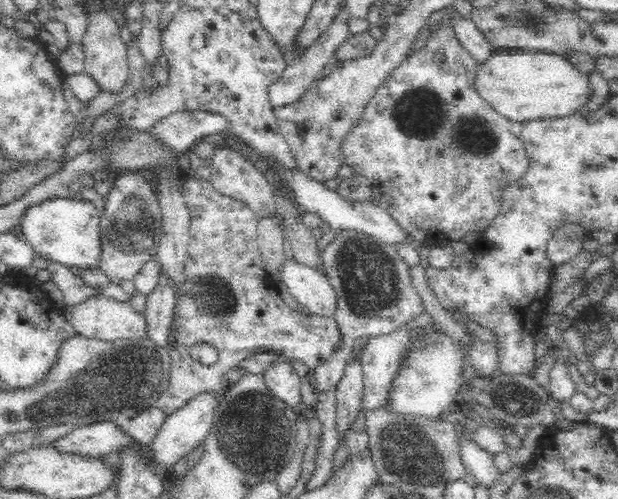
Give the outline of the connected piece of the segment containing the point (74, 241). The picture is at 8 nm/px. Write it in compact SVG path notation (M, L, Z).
M70 195L30 201L17 218L22 226L22 237L35 256L80 268L95 265L98 260L100 221L97 206L88 201L76 201Z

